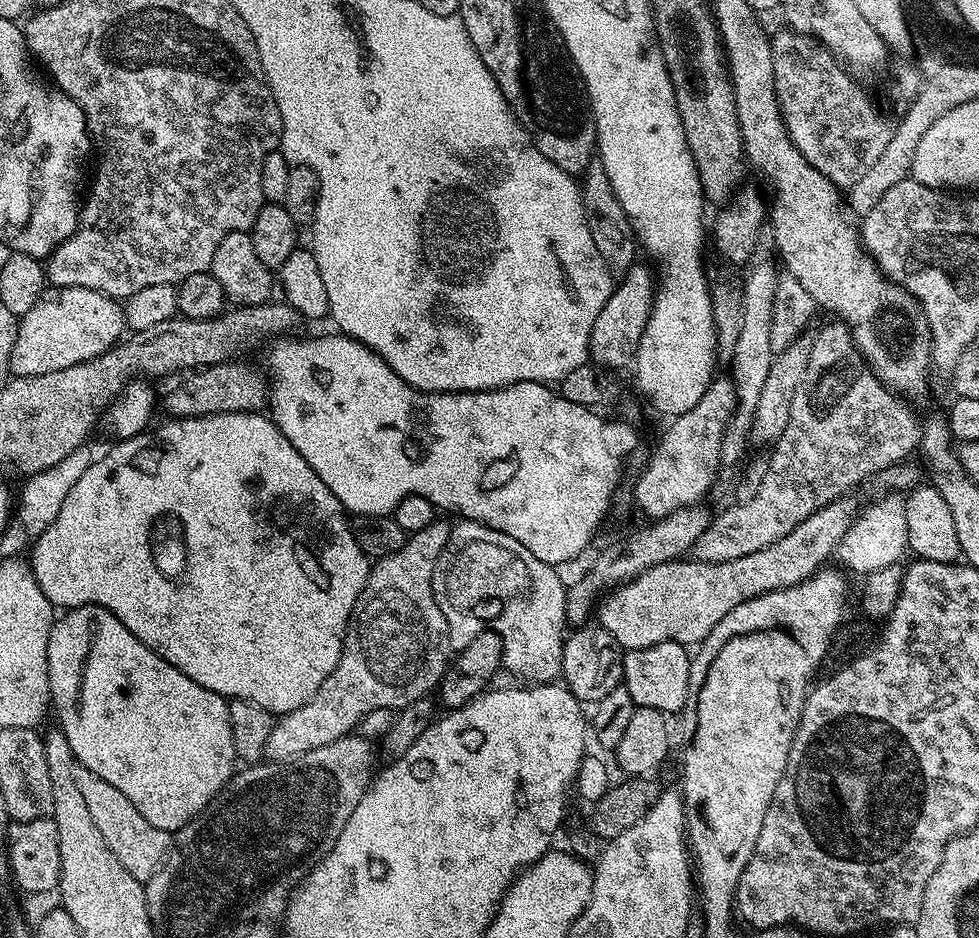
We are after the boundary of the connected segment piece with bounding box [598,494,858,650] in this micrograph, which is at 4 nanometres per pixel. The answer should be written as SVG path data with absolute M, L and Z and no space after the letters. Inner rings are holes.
M852 494L840 496L834 502L814 510L814 514L798 522L798 526L794 526L794 530L790 530L786 538L778 538L778 542L770 542L770 546L754 550L754 554L746 554L746 558L734 558L730 562L702 562L695 558L679 558L646 569L640 576L613 588L599 601L599 627L606 629L624 650L649 648L658 642L678 642L685 646L703 644L710 630L714 630L714 626L718 626L718 622L722 622L722 618L726 618L726 614L730 614L734 606L742 606L742 602L750 602L774 590L798 586L827 565L830 561L828 559L833 559L836 547L840 545L846 530L858 515L854 497Z

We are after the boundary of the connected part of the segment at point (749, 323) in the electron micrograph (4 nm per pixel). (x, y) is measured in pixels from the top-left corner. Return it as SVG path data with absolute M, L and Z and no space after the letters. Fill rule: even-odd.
M772 264L751 265L752 273L747 273L744 281L744 301L746 307L742 313L742 335L730 365L730 379L736 387L736 412L722 442L722 461L725 465L739 465L745 459L744 443L747 445L752 431L752 415L758 406L758 397L762 395L762 386L766 383L766 373L770 371L770 362L774 353L770 350L770 322L774 322L774 298L778 271ZM741 459L741 460L740 460ZM740 460L740 461L739 461Z

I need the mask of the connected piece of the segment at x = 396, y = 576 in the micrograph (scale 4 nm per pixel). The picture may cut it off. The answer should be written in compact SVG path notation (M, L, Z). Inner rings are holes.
M438 518L426 526L426 530L411 533L397 553L377 559L371 565L366 586L356 600L348 619L348 628L344 631L338 666L330 670L330 678L318 686L318 694L314 694L314 698L298 706L298 710L283 713L273 723L270 738L264 747L264 756L269 761L291 762L299 756L310 754L310 750L318 750L318 746L330 746L330 742L349 735L359 725L361 718L370 714L370 710L405 708L410 702L425 699L428 691L439 685L450 663L449 645L446 643L448 623L444 621L432 589L436 560L452 533L449 521L444 520L447 519Z

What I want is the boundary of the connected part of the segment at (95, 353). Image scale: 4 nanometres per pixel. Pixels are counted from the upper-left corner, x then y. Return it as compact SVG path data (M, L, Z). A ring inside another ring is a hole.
M82 286L49 287L42 298L34 302L33 308L19 317L14 350L10 350L9 373L12 376L37 376L66 370L66 366L93 360L109 352L120 343L125 332L123 309L113 297Z

